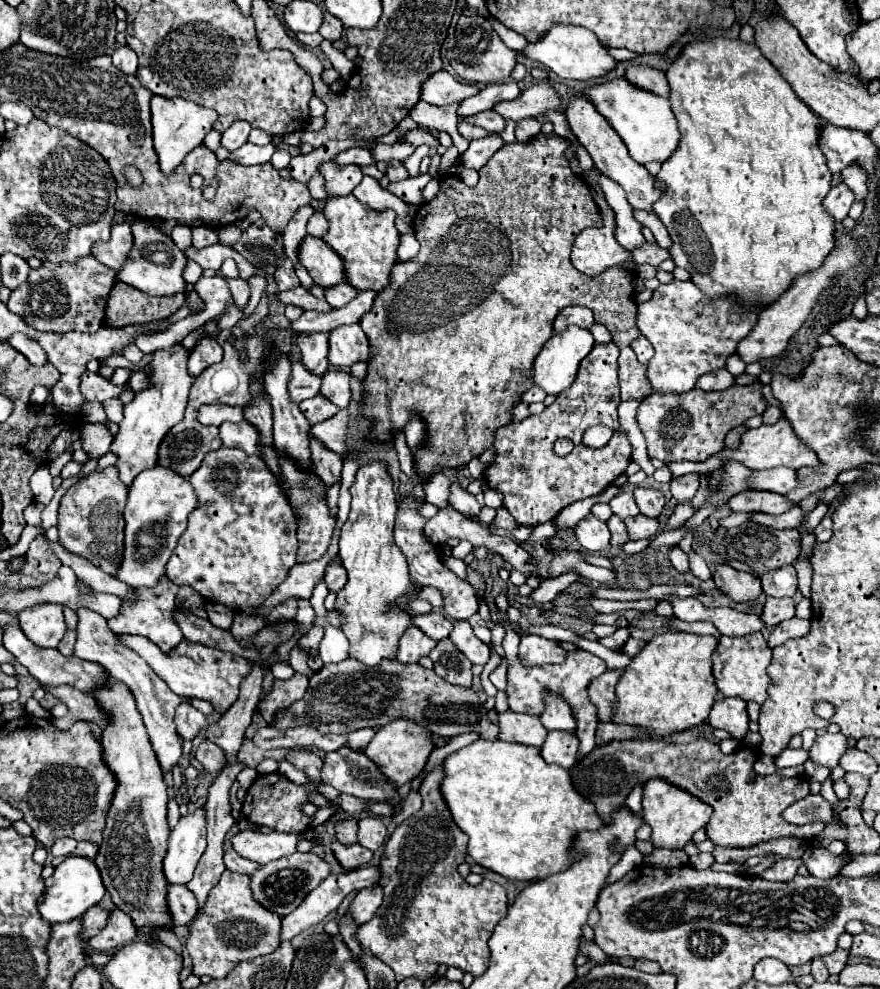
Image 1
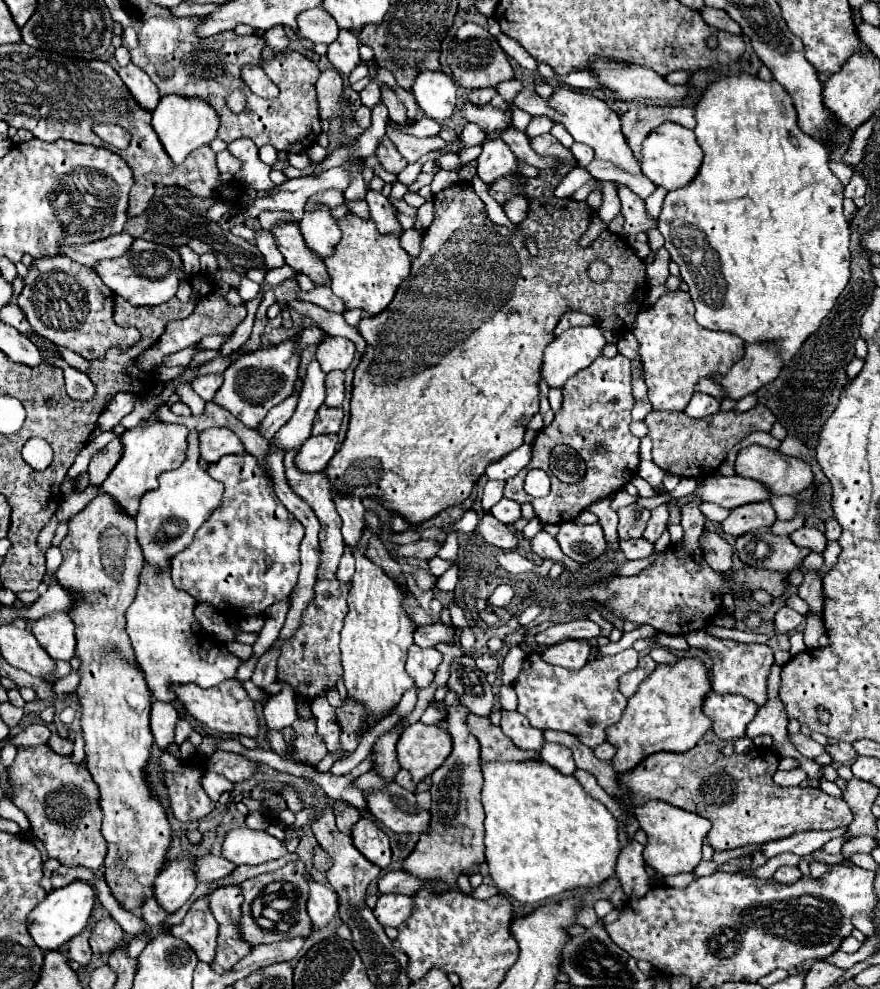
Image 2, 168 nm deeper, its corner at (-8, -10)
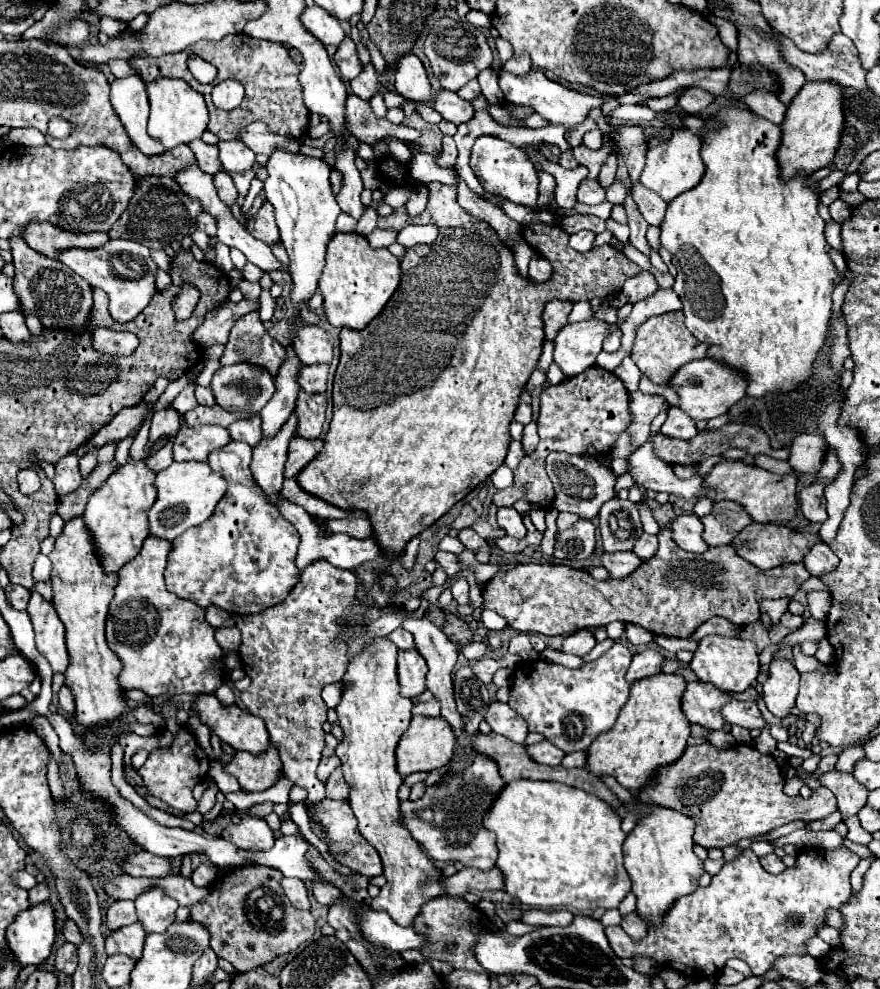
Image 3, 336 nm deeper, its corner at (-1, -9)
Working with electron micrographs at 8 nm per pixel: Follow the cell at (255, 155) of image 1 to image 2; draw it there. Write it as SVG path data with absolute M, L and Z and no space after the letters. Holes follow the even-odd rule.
M223 150L217 154L217 168L219 168L219 172L235 174L241 168L241 162L235 160L235 156L229 154L229 150Z

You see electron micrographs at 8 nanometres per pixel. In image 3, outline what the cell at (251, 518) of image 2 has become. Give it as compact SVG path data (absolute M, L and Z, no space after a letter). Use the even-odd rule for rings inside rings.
M230 441L228 447L210 453L208 465L224 475L224 479L228 481L228 489L220 499L220 503L216 505L216 511L210 515L210 519L206 519L206 523L188 529L184 535L172 541L168 567L164 571L166 587L174 595L190 599L204 609L216 605L234 615L252 615L276 603L282 603L284 597L288 597L288 593L292 591L294 583L298 581L296 565L294 565L296 549L300 541L298 531L276 511L276 507L264 497L264 491L252 479L250 455L252 455L252 447L240 441Z

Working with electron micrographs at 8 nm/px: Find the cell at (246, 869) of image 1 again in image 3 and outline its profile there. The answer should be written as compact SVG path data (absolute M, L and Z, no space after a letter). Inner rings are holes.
M152 853L128 855L128 863L124 865L124 871L132 877L148 877L148 879L174 875L170 859L158 857L158 855L152 855Z

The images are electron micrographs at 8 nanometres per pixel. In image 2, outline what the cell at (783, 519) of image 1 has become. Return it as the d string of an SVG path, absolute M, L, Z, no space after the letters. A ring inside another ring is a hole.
M807 526L795 530L791 534L791 540L797 546L807 546L813 552L823 552L825 546L827 546L827 538L823 536L823 532L819 532L817 528L807 528Z

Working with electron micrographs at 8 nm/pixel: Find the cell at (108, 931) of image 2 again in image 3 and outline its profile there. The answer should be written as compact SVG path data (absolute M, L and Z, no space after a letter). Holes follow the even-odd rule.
M66 921L66 925L62 927L62 933L64 933L66 941L70 941L70 943L74 943L74 945L80 945L80 943L82 943L82 933L80 933L80 929L76 927L74 921Z

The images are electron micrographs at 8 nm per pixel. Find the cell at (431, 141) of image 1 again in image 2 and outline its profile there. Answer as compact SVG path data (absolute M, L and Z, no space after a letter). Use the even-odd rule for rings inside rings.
M445 154L445 156L437 158L437 162L441 164L443 170L453 170L453 172L459 172L461 170L461 162L459 162L459 156L457 154Z

